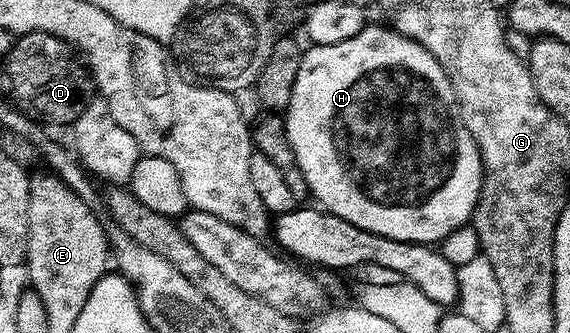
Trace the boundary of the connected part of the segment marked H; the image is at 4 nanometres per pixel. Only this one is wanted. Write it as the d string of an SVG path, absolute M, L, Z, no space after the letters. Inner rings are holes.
M367 24L355 38L346 41L345 50L346 55L343 56L342 62L325 62L322 58L310 57L302 61L300 72L296 76L296 84L292 88L290 107L284 111L288 140L292 144L292 152L306 181L306 190L314 193L314 198L318 201L314 201L315 203L321 204L330 213L350 221L357 228L396 241L441 244L450 233L467 225L473 219L478 199L482 197L484 181L482 154L478 151L476 140L468 132L466 122L462 118L458 98L454 94L454 85L450 83L450 77L444 72L442 65L420 43L390 28L385 30L382 26Z

